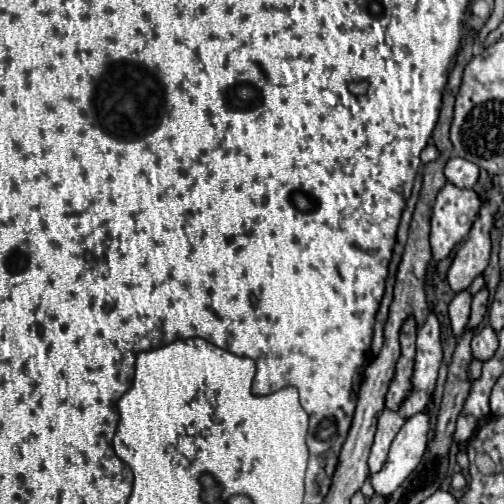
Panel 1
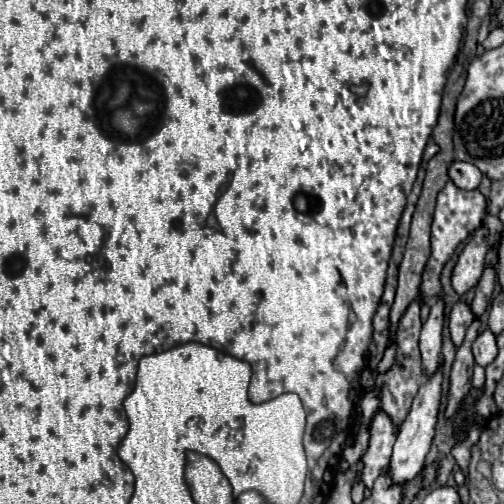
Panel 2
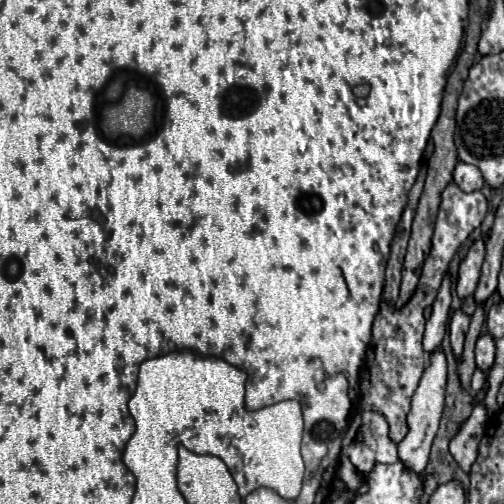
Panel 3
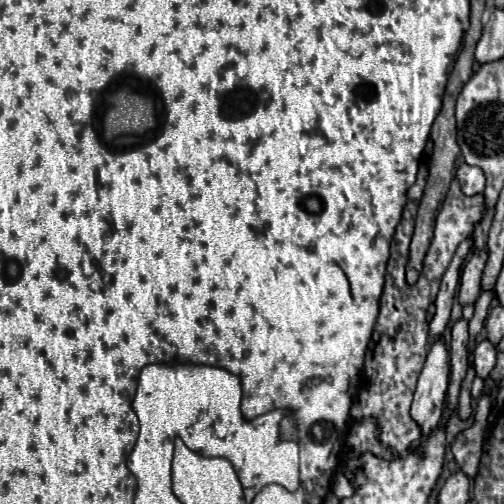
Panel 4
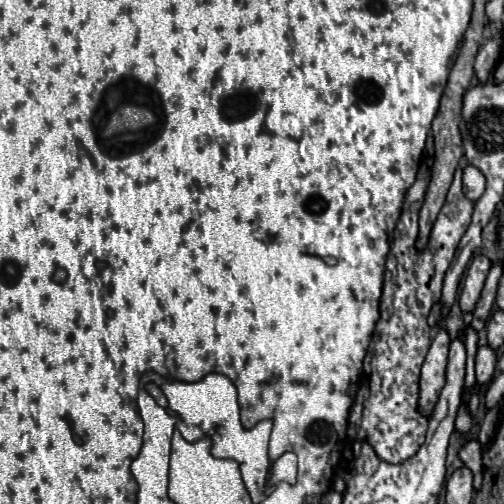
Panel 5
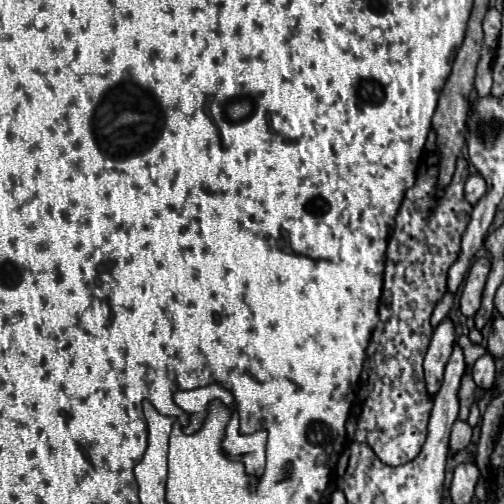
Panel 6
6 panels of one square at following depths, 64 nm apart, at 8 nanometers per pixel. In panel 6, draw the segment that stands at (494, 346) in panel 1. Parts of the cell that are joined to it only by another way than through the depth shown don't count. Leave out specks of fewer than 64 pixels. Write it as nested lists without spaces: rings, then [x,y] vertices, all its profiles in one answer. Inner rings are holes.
[[[484,354],[476,360],[474,368],[472,368],[472,378],[474,382],[478,384],[478,388],[484,388],[484,390],[492,390],[494,386],[494,376],[496,376],[496,370],[494,370],[494,358],[490,354]]]

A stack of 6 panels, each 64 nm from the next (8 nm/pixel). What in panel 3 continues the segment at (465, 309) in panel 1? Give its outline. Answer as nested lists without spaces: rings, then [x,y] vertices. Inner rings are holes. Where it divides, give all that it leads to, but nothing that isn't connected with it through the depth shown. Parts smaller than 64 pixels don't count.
[[[456,310],[452,320],[450,320],[450,344],[452,344],[452,352],[454,352],[458,362],[462,358],[464,336],[468,332],[468,324],[470,324],[470,316],[466,316],[462,310]]]

